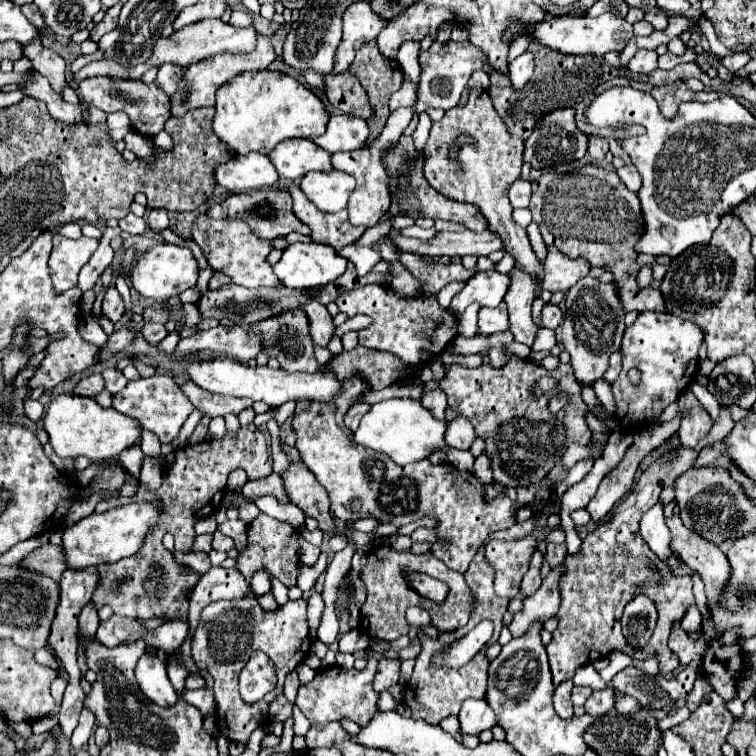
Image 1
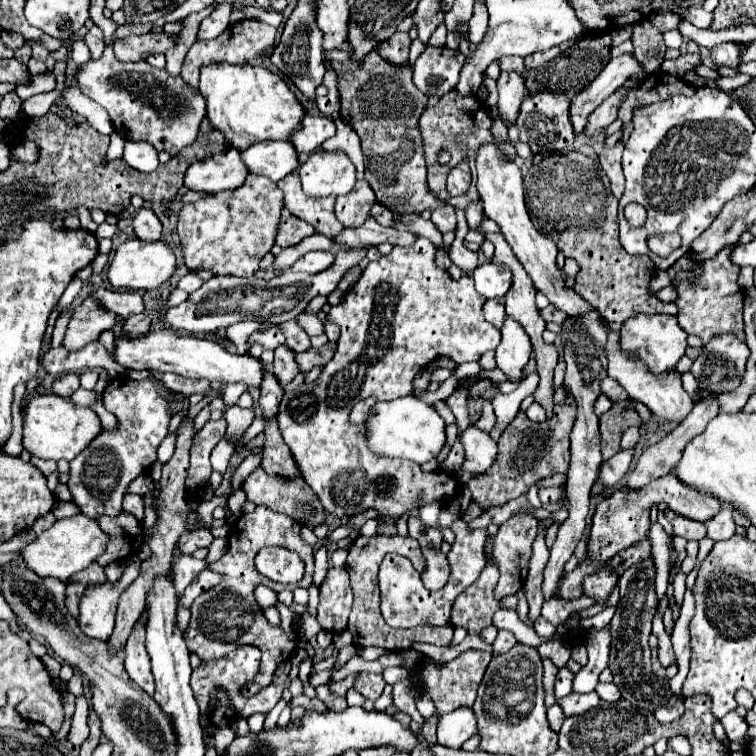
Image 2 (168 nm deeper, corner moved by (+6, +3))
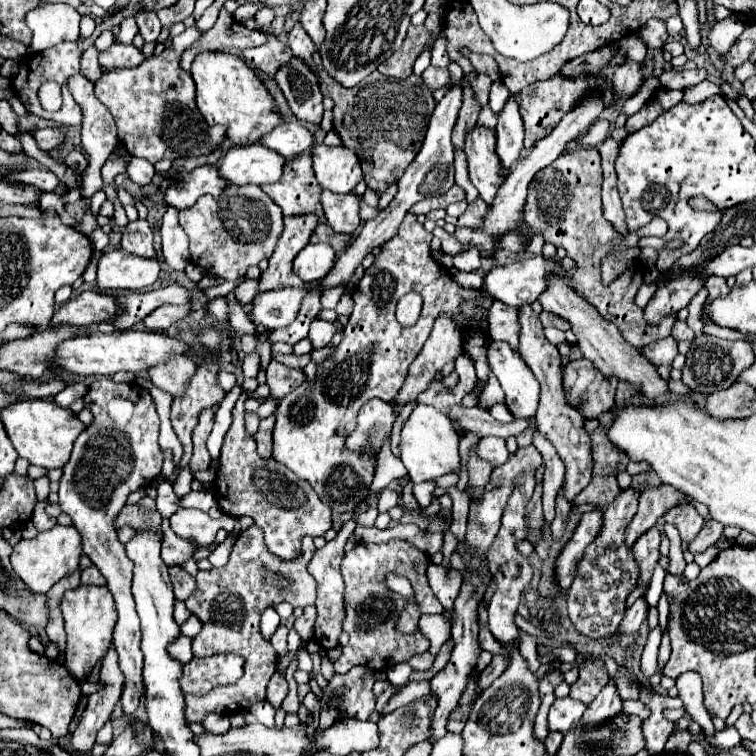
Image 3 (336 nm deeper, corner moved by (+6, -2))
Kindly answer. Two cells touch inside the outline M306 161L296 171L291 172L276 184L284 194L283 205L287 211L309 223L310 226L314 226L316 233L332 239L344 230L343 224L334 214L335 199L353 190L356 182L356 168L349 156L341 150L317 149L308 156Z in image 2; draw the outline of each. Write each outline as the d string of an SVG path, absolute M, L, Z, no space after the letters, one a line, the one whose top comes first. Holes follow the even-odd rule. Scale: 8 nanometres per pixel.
M317 149L306 161L297 171L307 196L339 197L353 190L356 168L345 152Z
M297 170L276 184L284 194L283 205L287 211L309 223L310 226L314 226L316 233L332 239L344 230L343 224L334 214L336 197L307 196L302 190L302 182Z

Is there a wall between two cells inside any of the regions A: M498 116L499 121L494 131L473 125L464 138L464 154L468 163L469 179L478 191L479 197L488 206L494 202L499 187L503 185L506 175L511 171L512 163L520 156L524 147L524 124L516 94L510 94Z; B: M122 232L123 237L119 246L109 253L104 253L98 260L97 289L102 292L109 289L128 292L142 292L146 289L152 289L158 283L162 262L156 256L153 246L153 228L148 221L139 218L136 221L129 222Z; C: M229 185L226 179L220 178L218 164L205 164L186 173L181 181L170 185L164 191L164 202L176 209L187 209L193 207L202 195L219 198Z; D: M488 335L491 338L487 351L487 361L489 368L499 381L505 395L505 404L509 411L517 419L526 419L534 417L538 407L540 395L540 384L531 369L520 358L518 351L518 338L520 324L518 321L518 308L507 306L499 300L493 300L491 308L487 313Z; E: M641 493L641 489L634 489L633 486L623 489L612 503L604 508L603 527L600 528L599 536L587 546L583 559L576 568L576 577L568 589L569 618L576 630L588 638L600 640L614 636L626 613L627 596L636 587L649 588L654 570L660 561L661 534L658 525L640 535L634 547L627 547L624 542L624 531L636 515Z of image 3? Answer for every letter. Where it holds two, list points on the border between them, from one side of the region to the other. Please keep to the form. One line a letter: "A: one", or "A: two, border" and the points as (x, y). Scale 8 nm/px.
A: two, border (494, 130), (496, 138), (495, 153), (499, 160), (499, 170), (505, 175)
B: two, border (118, 246), (144, 257), (155, 256)
C: one
D: two, border (491, 340), (505, 341), (517, 350)
E: two, border (632, 548), (632, 555), (637, 564), (636, 586)

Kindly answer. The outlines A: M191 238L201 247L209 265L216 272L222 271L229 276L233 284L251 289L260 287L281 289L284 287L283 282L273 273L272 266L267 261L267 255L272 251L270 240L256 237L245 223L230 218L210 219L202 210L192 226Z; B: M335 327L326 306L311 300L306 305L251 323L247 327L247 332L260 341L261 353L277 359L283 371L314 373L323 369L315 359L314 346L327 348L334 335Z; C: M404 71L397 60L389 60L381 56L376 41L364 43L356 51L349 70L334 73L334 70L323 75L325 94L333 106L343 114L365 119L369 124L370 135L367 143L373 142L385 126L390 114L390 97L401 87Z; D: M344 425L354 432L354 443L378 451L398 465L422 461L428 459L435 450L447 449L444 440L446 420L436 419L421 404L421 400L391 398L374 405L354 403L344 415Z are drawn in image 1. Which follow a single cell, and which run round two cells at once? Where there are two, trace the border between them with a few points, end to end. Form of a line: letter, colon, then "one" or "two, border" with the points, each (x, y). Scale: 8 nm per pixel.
A: one
B: two, border (304, 305), (303, 309), (308, 319), (310, 337), (314, 345)
C: two, border (349, 70), (367, 94), (374, 111), (374, 117), (367, 121)
D: two, border (370, 405), (368, 411), (360, 419), (358, 426), (353, 431)

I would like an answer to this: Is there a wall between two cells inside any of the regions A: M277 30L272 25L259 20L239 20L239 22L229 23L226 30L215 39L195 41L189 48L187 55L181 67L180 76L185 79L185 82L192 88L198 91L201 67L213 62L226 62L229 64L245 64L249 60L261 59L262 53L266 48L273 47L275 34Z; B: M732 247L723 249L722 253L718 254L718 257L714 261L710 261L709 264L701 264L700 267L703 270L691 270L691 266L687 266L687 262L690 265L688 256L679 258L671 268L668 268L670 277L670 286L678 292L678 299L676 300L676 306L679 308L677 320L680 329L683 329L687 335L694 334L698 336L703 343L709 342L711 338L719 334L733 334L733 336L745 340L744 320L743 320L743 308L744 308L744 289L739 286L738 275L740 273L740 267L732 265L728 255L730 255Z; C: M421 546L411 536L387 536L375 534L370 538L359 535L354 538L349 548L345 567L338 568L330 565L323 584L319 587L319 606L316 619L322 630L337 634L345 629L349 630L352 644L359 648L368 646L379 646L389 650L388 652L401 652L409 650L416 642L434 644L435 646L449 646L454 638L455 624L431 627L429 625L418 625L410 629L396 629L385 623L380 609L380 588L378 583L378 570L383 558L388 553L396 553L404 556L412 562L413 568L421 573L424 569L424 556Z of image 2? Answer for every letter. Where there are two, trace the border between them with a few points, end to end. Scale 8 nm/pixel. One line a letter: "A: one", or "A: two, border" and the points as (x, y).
A: one
B: one
C: two, border (345, 566), (353, 597), (347, 616), (346, 628)

